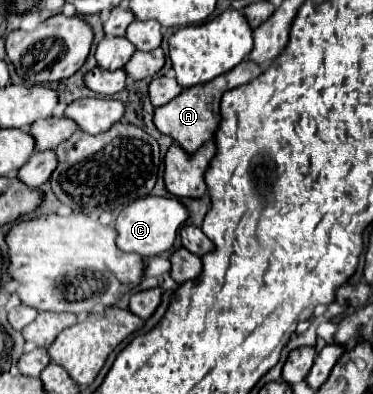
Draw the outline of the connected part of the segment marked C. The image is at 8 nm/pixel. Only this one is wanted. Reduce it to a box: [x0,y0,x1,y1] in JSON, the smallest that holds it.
[115,195,189,257]

